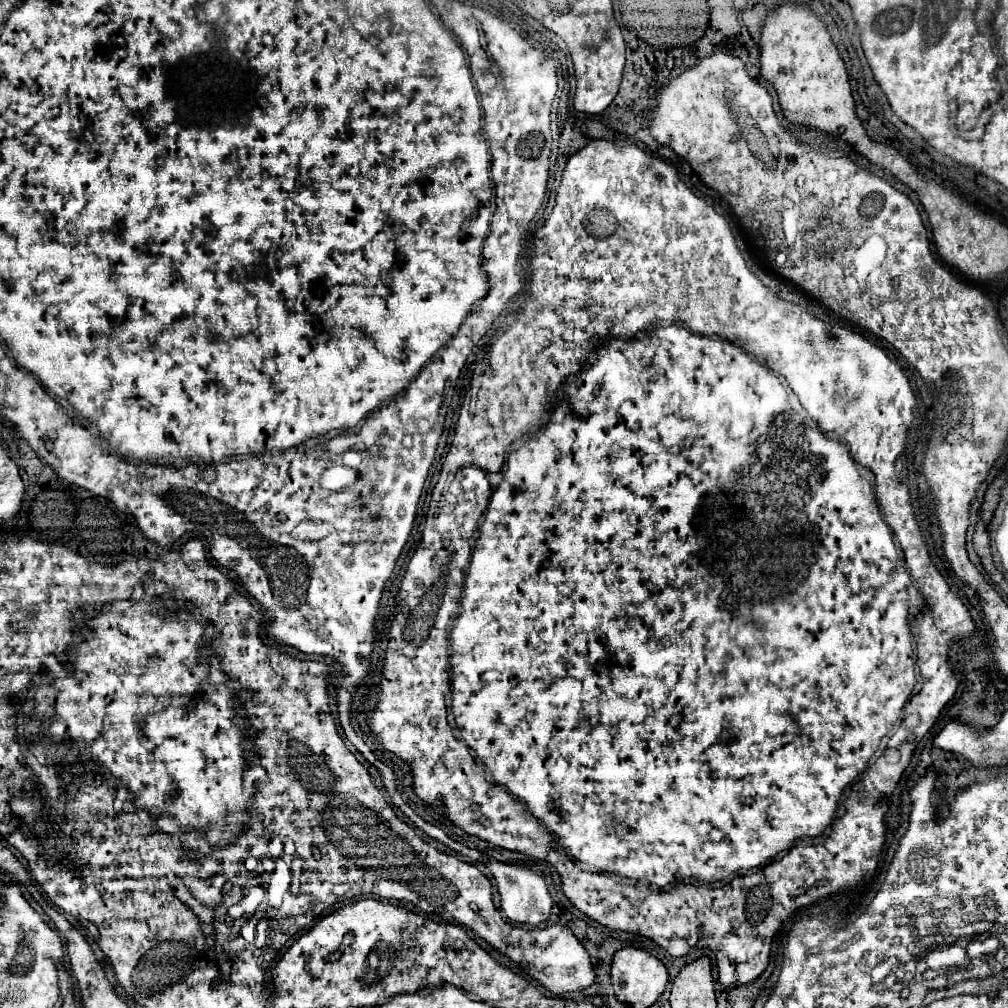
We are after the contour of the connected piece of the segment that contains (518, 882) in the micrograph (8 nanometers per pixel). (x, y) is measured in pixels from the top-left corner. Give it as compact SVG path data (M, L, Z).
M497 860L487 862L487 866L489 866L489 870L497 882L497 890L501 894L501 910L511 922L539 924L549 918L553 902L551 902L551 894L549 894L545 876L541 872L535 872L535 870L527 868L525 864L505 864L505 862L497 862Z

